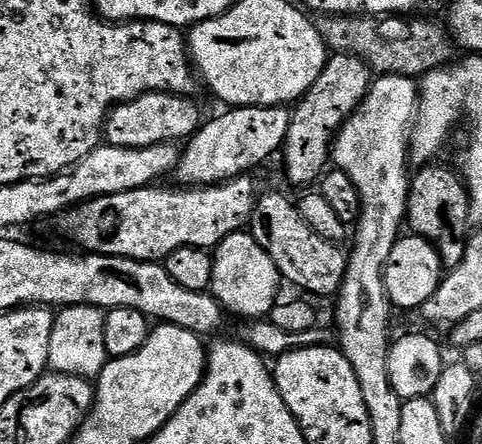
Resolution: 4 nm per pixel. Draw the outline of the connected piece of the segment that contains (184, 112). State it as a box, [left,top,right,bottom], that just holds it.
[104,91,203,149]

